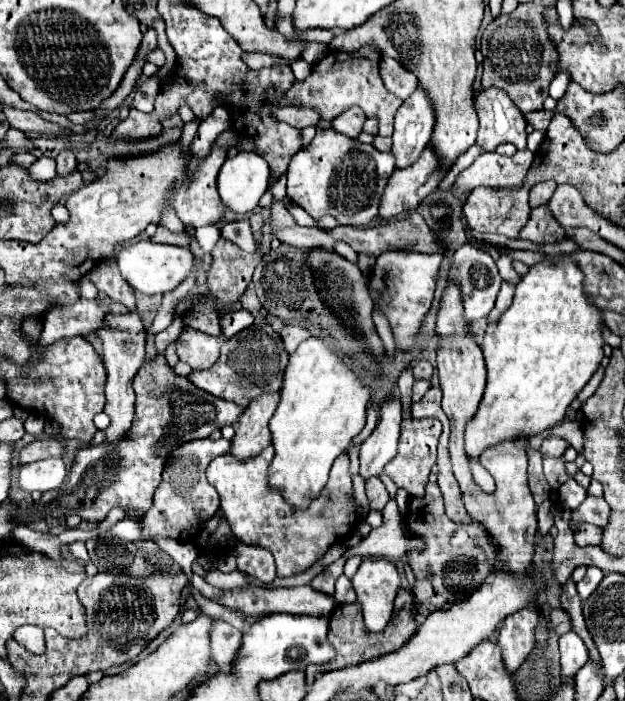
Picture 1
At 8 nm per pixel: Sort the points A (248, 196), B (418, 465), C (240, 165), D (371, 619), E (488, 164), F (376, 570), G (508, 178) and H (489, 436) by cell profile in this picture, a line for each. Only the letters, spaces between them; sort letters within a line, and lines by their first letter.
A C
B
D F
E G
H

